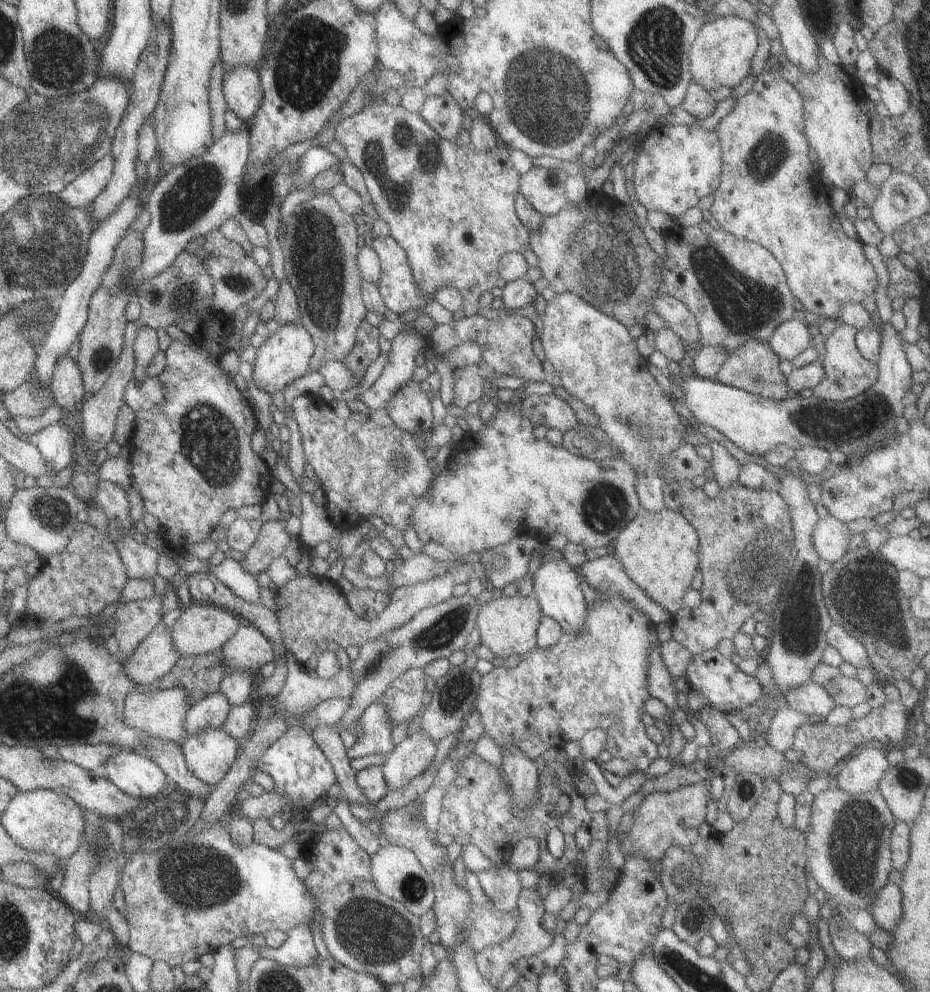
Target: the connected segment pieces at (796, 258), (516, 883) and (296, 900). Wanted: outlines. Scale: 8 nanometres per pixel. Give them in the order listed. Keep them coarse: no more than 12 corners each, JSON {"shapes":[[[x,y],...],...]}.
{"shapes":[[[770,68],[720,120],[721,229],[825,319],[875,298]],[[508,862],[478,874],[500,912],[512,912],[523,886]],[[224,819],[121,867],[126,949],[181,967],[308,926],[277,849]]]}

